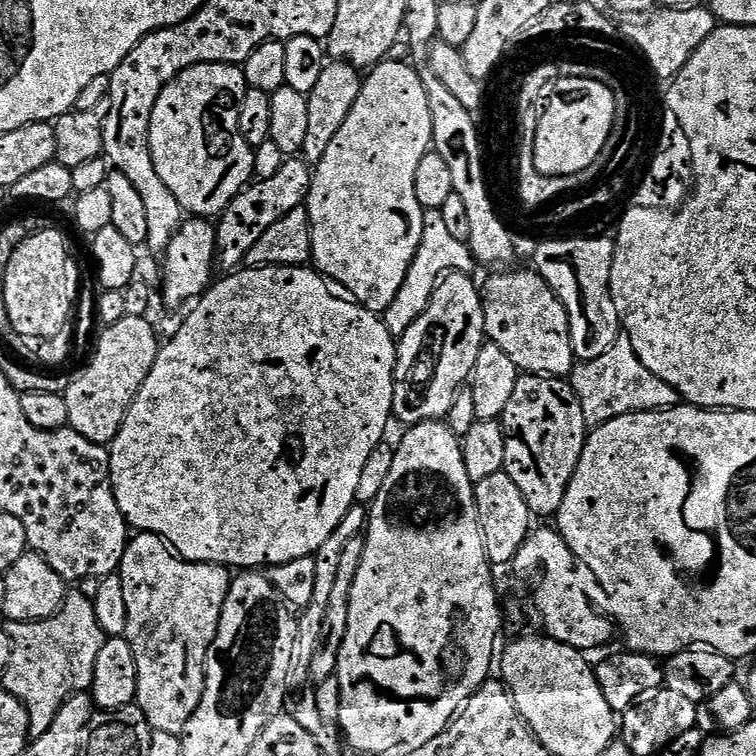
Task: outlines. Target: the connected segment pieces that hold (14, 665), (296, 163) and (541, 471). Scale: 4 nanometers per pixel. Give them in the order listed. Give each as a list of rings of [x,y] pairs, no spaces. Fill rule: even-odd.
[[[69,591],[64,605],[50,618],[30,624],[12,622],[6,628],[12,640],[10,666],[2,674],[2,687],[18,698],[28,715],[28,730],[33,737],[45,734],[63,704],[76,693],[87,693],[92,686],[94,662],[102,650],[106,631],[96,617],[96,608],[84,592]]]
[[[288,158],[285,159],[282,170],[274,174],[274,178],[257,179],[235,196],[214,224],[216,264],[228,268],[224,270],[239,269],[244,264],[246,254],[250,254],[250,250],[258,242],[258,238],[262,238],[262,234],[266,234],[266,230],[270,230],[270,226],[274,226],[278,218],[286,218],[290,210],[301,207],[307,201],[312,174],[313,169],[305,159]]]
[[[521,374],[518,382],[514,382],[514,394],[502,417],[504,441],[506,442],[506,458],[503,472],[510,482],[522,490],[522,498],[526,502],[529,513],[533,517],[555,517],[562,506],[562,498],[566,498],[566,490],[570,486],[570,478],[580,461],[586,439],[586,425],[582,406],[578,402],[576,392],[567,379],[555,376],[534,376]]]

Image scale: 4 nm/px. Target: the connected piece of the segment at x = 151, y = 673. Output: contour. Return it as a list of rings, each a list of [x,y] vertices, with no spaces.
[[[140,532],[139,534],[133,535],[124,547],[124,553],[120,559],[118,569],[118,577],[119,576],[120,596],[124,599],[124,629],[122,629],[122,632],[134,650],[134,662],[138,670],[138,682],[136,683],[136,698],[134,702],[140,707],[142,714],[146,714],[148,724],[155,731],[181,737],[184,734],[186,722],[190,722],[194,710],[198,710],[198,702],[202,702],[206,654],[214,642],[214,634],[218,630],[218,622],[222,618],[222,606],[226,602],[226,594],[230,590],[234,579],[233,573],[225,568],[223,564],[195,564],[192,560],[185,560],[184,557],[176,555],[161,536],[156,536],[152,532]]]

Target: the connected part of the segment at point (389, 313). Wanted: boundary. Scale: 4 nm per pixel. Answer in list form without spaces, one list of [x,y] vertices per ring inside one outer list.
[[[438,208],[427,209],[418,254],[414,254],[414,262],[410,262],[410,270],[406,274],[406,282],[402,282],[402,290],[398,290],[394,302],[390,302],[390,306],[382,314],[386,330],[390,330],[393,338],[404,336],[406,330],[410,330],[412,323],[426,310],[437,284],[449,272],[472,274],[475,273],[475,268],[478,268],[478,261],[467,243],[451,236]]]

